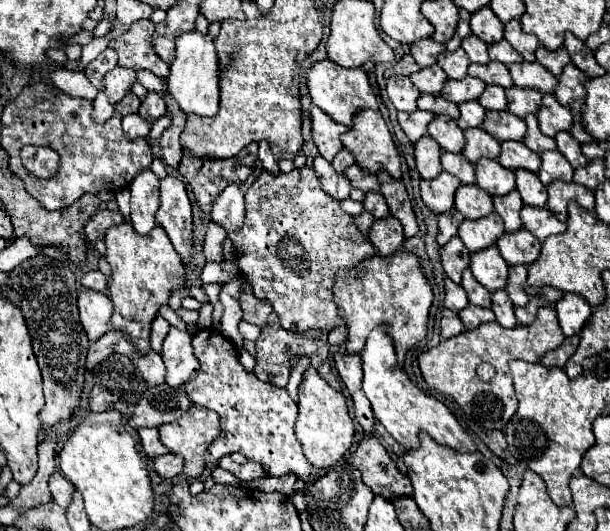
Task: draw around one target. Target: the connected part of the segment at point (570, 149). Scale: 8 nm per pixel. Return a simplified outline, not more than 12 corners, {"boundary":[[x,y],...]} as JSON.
{"boundary":[[557,133],[557,149],[573,169],[587,165],[581,145],[569,133]]}

